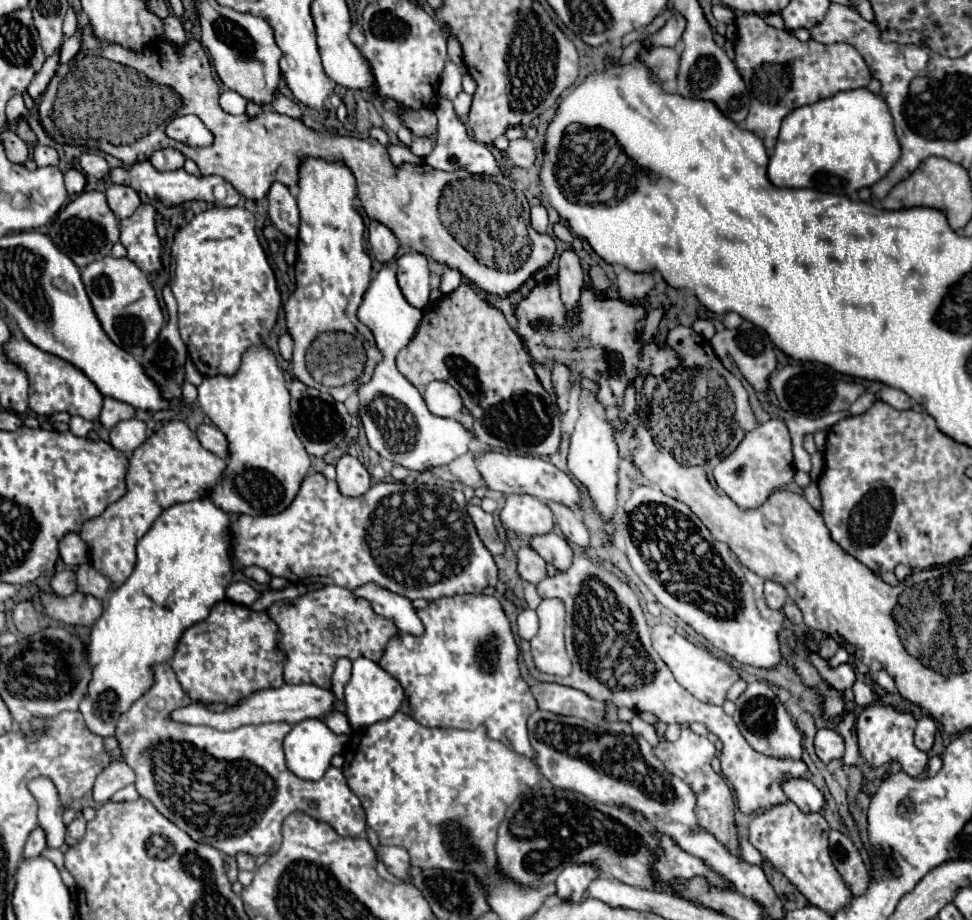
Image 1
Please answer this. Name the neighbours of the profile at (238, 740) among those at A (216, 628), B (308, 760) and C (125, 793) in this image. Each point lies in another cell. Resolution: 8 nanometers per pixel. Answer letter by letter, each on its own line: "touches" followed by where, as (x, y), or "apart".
A: touches (180, 683)
B: touches (297, 775)
C: touches (136, 790)

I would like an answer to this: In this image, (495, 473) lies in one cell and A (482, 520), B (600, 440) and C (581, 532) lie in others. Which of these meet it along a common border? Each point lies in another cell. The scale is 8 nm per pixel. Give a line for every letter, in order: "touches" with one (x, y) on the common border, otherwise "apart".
A: apart
B: touches (574, 478)
C: touches (563, 504)

